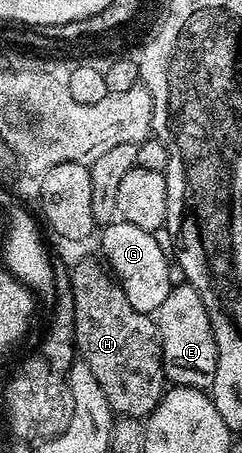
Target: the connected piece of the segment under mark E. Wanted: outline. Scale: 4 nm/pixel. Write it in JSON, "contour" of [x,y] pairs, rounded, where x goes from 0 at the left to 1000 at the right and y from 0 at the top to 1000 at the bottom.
{"contour":[[[777,623],[711,629],[674,675],[645,684],[640,704],[686,841],[752,857],[876,859],[897,815],[897,766],[872,702],[855,702],[855,675],[839,675],[822,640],[793,636]]]}

